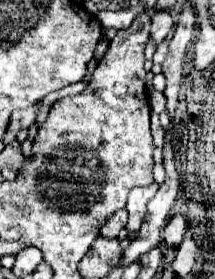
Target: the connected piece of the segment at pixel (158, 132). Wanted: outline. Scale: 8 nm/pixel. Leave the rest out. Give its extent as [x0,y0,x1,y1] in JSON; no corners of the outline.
[150,114,166,148]

